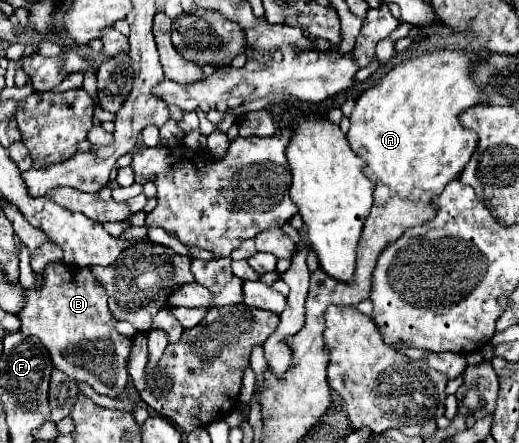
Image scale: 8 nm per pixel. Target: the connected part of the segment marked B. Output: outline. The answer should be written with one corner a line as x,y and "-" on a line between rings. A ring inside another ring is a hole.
50,262
44,268
44,288
28,290
28,302
18,314
22,320
20,332
36,336
46,346
54,368
74,378
88,382
100,396
118,398
128,382
128,354
132,338
116,330
116,320
108,308
106,292
92,276
90,268
74,268
62,262

